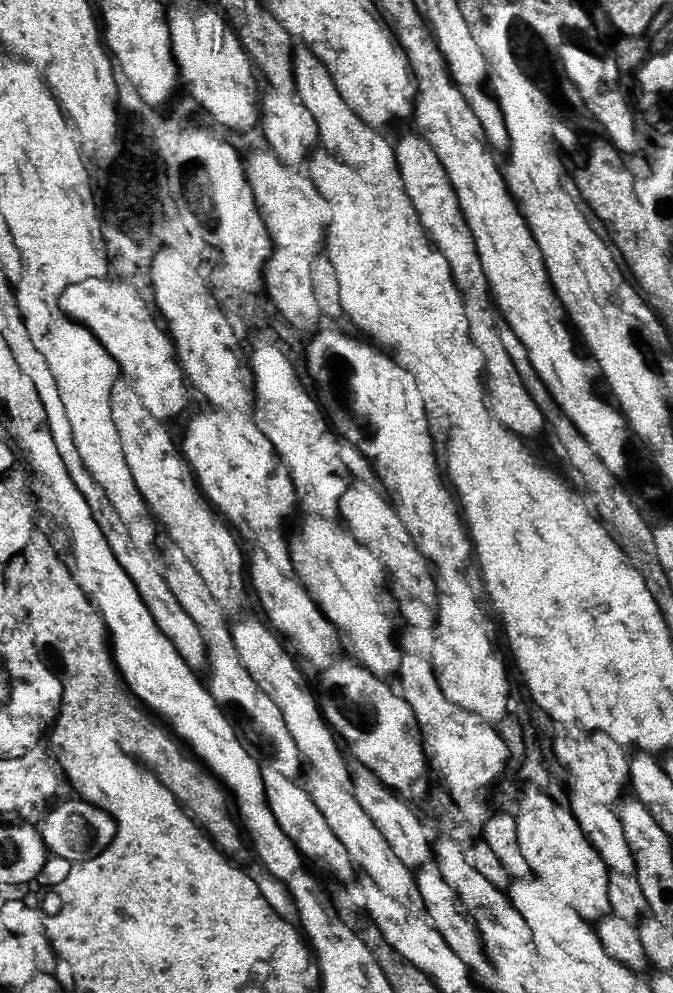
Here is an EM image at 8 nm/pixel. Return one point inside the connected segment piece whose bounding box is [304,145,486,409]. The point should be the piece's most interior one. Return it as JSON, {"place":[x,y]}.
{"place":[394,283]}

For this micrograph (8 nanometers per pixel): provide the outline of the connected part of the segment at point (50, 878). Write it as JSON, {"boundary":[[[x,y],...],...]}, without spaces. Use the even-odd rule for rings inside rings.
{"boundary":[[[52,857],[52,859],[44,865],[37,880],[41,885],[56,885],[56,883],[60,883],[62,879],[68,877],[70,867],[72,867],[70,861],[62,859],[62,857]]]}

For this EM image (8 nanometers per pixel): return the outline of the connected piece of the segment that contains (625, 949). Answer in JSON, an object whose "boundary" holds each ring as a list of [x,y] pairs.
{"boundary":[[[616,913],[606,915],[600,921],[594,921],[594,931],[598,933],[606,953],[612,959],[624,961],[636,971],[644,971],[648,961],[644,955],[644,949],[634,933],[634,925],[630,921],[620,919]]]}

